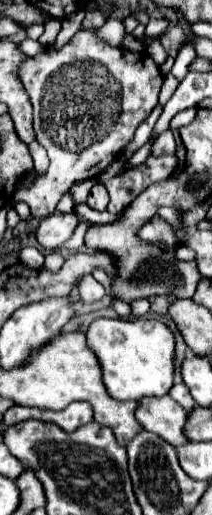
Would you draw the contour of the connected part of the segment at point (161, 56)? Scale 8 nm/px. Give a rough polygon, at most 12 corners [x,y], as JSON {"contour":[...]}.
{"contour":[[150,40],[146,52],[158,66],[167,58],[160,40]]}

